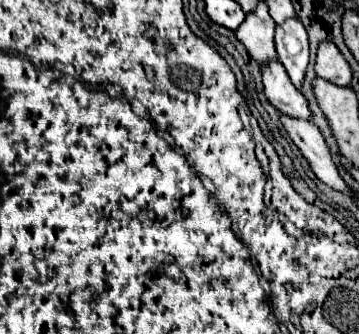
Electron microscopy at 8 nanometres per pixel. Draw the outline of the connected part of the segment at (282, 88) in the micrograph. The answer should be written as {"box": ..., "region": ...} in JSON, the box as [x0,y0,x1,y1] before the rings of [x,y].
{"box":[262,62,312,120],"region":[[[270,62],[262,66],[262,76],[264,76],[264,92],[274,108],[278,108],[282,114],[290,118],[312,120],[312,110],[308,106],[308,100],[290,82],[290,76],[286,74],[280,62]]]}

